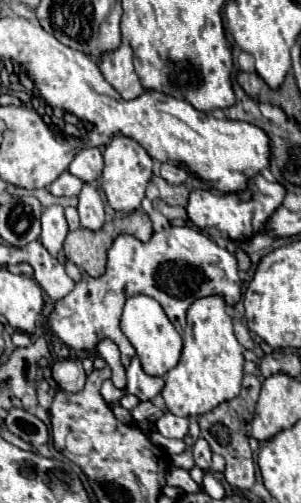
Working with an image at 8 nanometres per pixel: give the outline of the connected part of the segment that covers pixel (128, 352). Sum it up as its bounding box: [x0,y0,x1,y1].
[51,227,241,367]

